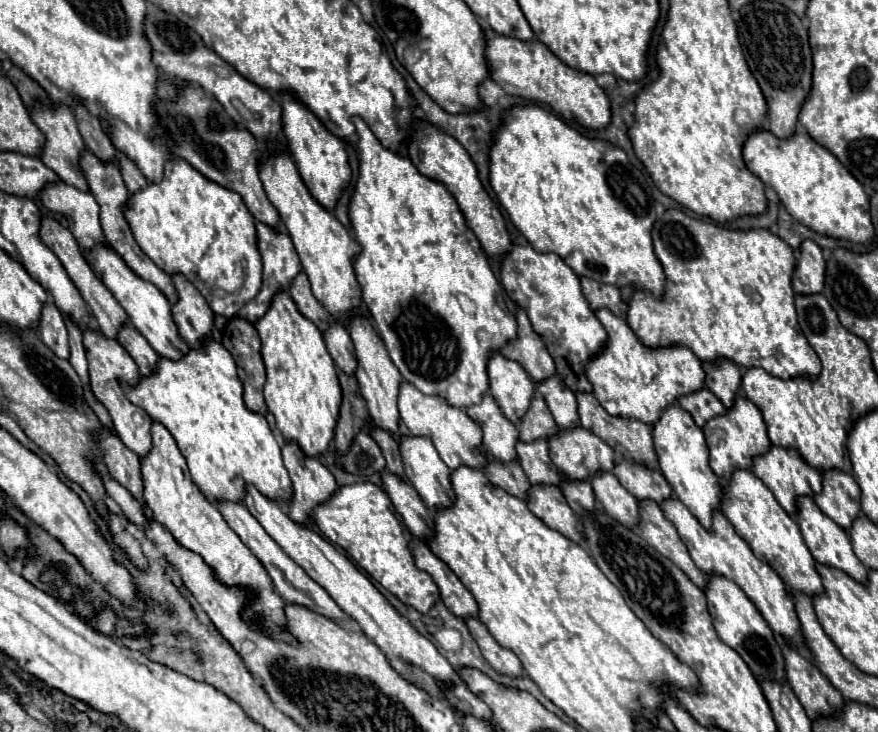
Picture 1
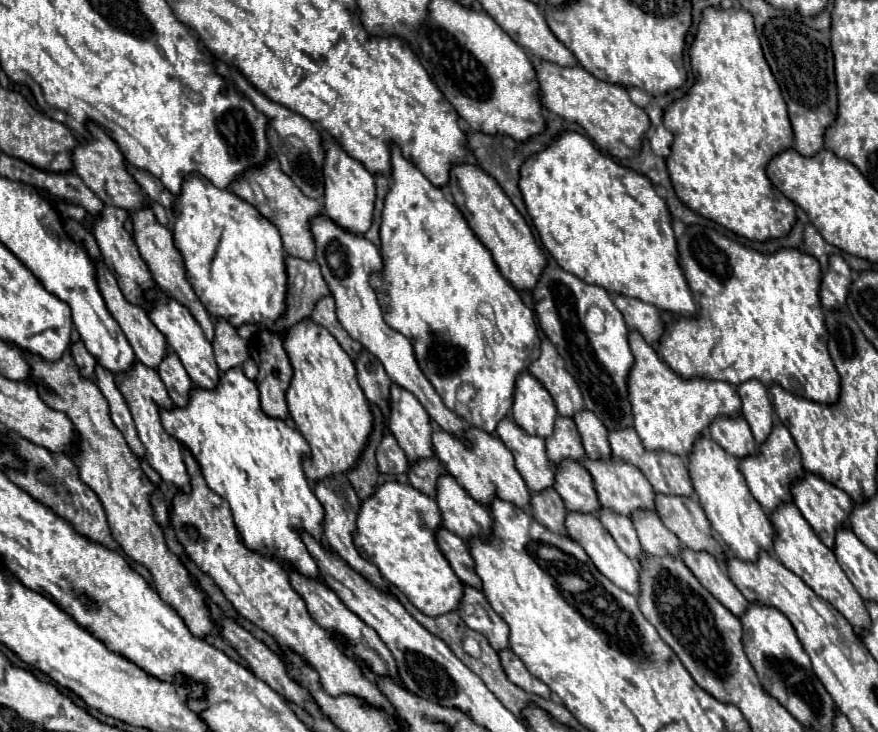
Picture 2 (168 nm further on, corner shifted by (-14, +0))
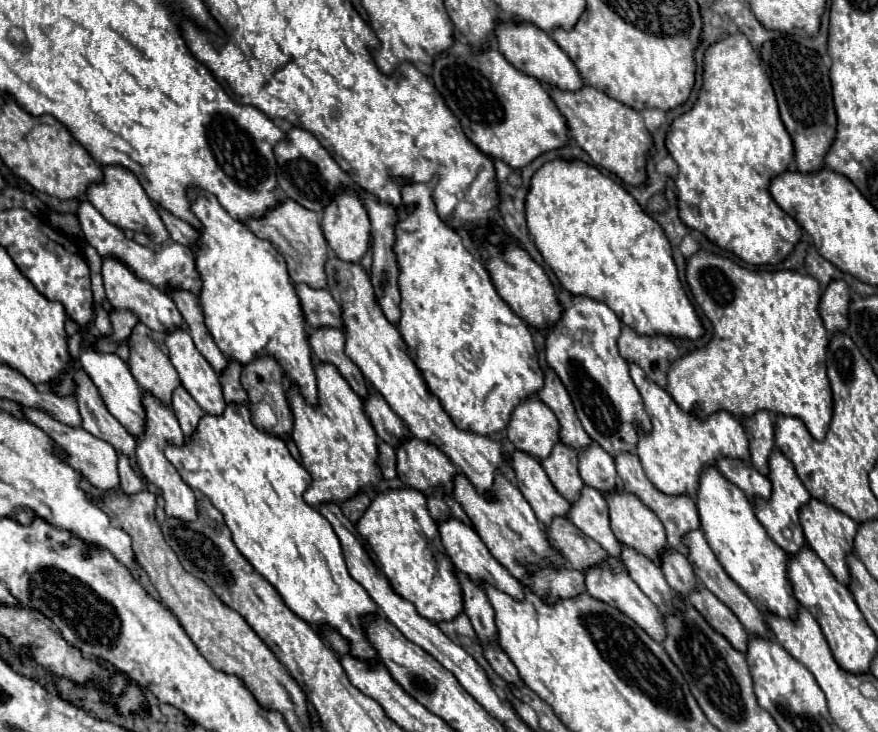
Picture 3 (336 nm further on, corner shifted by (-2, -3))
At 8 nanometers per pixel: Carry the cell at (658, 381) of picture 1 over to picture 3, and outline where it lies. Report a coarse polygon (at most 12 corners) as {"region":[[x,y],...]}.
{"region":[[629,363],[653,425],[637,455],[667,495],[693,495],[703,465],[749,459],[729,411],[699,419]]}

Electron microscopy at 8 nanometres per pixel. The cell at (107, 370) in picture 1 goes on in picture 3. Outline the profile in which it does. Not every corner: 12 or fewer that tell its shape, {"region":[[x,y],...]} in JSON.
{"region":[[143,391],[145,429],[135,437],[143,477],[163,491],[165,513],[197,517],[195,495],[163,457],[183,441],[177,417]]}

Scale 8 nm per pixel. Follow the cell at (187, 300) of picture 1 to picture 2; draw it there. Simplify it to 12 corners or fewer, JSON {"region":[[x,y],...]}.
{"region":[[215,320],[213,350],[221,370],[249,358],[247,340]]}

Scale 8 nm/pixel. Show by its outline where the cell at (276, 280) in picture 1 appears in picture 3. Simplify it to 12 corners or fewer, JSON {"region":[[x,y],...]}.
{"region":[[297,283],[305,323],[341,329],[341,309],[325,289]]}

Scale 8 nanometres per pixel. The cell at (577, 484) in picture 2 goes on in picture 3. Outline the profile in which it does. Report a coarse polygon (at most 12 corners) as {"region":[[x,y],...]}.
{"region":[[583,485],[567,519],[619,557],[601,493]]}

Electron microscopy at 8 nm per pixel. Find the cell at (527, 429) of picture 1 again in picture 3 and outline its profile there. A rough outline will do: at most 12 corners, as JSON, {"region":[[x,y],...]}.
{"region":[[559,441],[539,461],[567,501],[579,497],[577,449]]}

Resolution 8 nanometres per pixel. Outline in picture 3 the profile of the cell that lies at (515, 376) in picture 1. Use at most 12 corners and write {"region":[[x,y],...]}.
{"region":[[527,397],[511,413],[515,449],[543,459],[559,441],[547,405]]}

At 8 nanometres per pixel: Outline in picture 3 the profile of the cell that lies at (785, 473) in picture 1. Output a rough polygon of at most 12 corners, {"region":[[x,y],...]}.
{"region":[[809,499],[799,509],[805,541],[837,581],[849,583],[845,555],[857,523]]}

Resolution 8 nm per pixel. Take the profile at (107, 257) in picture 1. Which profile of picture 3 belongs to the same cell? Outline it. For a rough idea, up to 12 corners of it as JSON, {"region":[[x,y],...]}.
{"region":[[177,327],[165,333],[181,385],[205,413],[223,413],[215,369]]}

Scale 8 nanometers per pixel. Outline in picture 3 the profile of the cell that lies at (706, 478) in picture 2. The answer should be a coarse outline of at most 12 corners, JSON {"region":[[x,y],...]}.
{"region":[[715,465],[699,475],[701,529],[727,575],[793,617],[787,553]]}

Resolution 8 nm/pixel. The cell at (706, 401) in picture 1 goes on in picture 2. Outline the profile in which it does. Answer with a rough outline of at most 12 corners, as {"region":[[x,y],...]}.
{"region":[[717,418],[709,434],[727,454],[759,450],[745,418]]}

